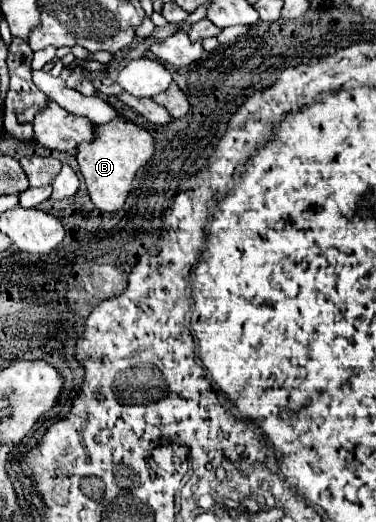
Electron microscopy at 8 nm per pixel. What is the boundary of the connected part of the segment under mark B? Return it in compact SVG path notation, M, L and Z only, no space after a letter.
M116 119L106 125L96 127L96 139L92 143L82 143L78 147L78 167L86 179L86 187L92 203L106 213L114 213L124 207L128 197L128 181L126 181L126 157L144 157L150 159L154 155L154 137L126 119Z

